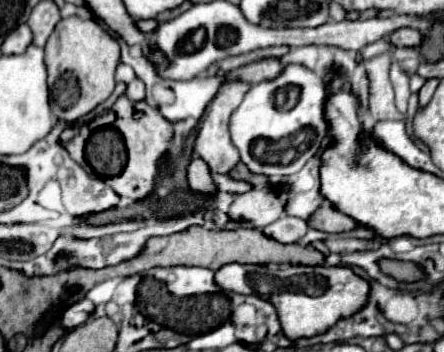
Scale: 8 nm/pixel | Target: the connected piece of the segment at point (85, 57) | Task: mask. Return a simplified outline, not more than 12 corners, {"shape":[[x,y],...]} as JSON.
{"shape":[[60,19],[50,107],[74,123],[110,97],[120,45],[96,21]]}

